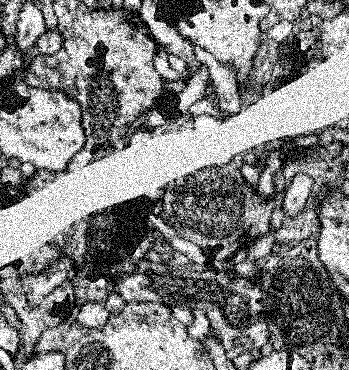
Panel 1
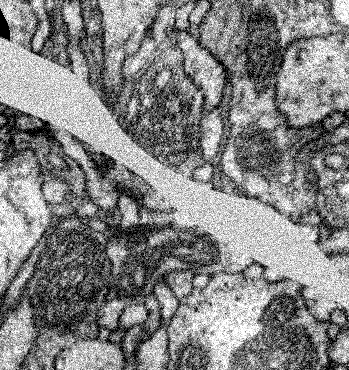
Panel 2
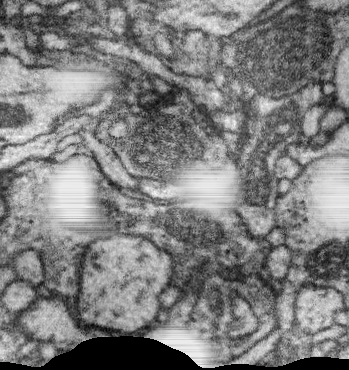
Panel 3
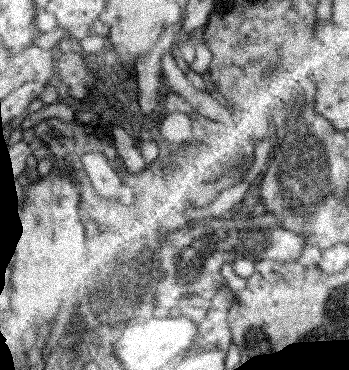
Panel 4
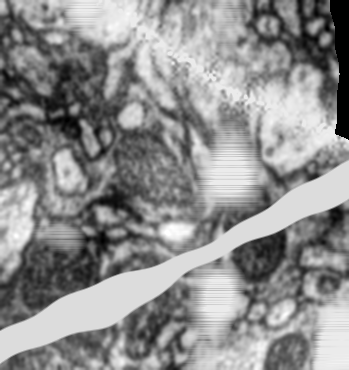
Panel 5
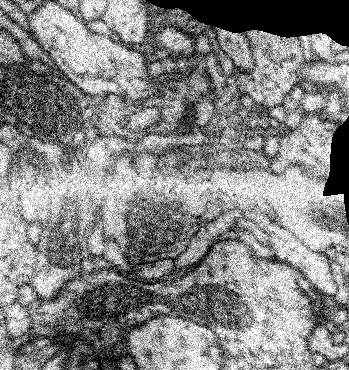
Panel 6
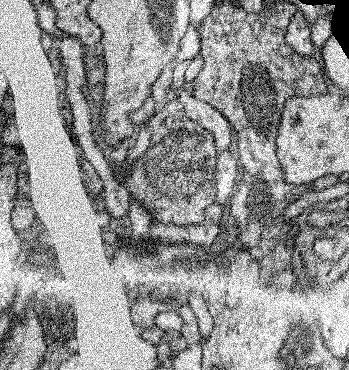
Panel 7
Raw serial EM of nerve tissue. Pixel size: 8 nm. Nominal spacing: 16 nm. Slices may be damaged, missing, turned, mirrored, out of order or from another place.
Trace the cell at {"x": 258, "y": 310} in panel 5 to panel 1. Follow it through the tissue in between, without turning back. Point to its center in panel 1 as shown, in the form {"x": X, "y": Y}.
{"x": 114, "y": 303}

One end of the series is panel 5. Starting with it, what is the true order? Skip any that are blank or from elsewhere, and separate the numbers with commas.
5, 4, 1, 6, 3, 2, 7

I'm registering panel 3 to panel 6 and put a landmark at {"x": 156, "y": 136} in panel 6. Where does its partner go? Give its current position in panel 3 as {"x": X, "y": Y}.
{"x": 152, "y": 58}

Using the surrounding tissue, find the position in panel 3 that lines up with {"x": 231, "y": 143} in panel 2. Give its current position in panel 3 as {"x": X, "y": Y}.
{"x": 175, "y": 207}

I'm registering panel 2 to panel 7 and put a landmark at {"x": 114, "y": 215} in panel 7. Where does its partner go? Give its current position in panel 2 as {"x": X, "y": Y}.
{"x": 101, "y": 204}

